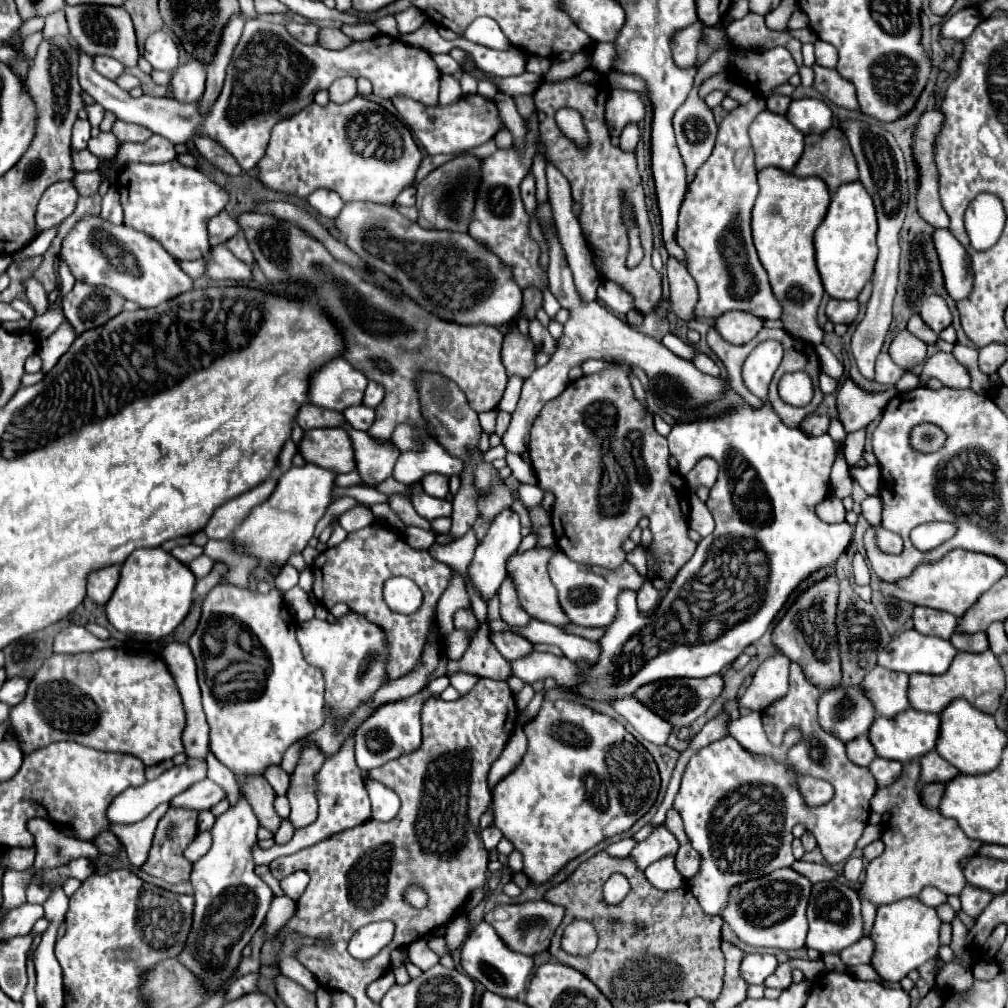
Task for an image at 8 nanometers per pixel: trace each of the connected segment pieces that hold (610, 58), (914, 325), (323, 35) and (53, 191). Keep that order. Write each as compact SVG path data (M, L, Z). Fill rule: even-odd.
M606 42L606 44L596 44L594 54L592 54L592 66L598 68L598 72L606 74L612 70L616 62L616 46Z
M916 314L916 316L910 316L910 320L908 320L908 330L916 336L916 338L920 338L920 340L924 340L926 344L934 344L936 340L938 340L938 334L934 334L926 324L924 324L924 320Z
M322 28L320 30L320 40L318 40L320 46L326 46L326 48L344 48L344 46L350 46L350 42L354 42L354 40L348 38L338 28Z
M64 180L48 187L38 204L36 222L38 230L48 230L64 222L76 208L80 194L74 186L74 180Z

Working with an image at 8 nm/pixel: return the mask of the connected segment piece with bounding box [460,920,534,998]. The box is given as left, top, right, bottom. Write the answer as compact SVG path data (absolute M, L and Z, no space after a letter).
M484 920L468 934L468 940L460 948L460 964L464 972L474 980L480 982L486 990L504 996L504 998L518 998L528 986L530 974L534 970L534 958L510 952L504 942L498 938L494 928Z

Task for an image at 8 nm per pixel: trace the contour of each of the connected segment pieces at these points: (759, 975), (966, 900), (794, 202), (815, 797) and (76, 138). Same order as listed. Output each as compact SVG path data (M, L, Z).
M750 954L744 956L740 974L748 984L764 984L764 980L776 970L778 960L772 954Z
M966 886L960 894L960 900L962 900L962 910L972 916L972 918L978 918L982 914L982 910L990 904L992 900L992 894L982 890L982 888L974 888L974 886Z
M780 168L758 170L760 192L752 208L752 238L762 266L768 272L768 280L776 300L782 306L784 330L794 338L802 338L810 344L822 344L822 328L816 314L824 296L822 280L814 262L814 230L826 216L830 204L830 192L816 176L798 178Z
M798 778L798 784L800 784L800 792L804 794L806 802L810 802L810 806L818 806L818 804L824 804L832 798L834 790L828 782L824 780L818 780L818 778Z
M78 118L72 132L72 144L76 144L76 148L86 148L88 140L90 140L90 124L88 120Z

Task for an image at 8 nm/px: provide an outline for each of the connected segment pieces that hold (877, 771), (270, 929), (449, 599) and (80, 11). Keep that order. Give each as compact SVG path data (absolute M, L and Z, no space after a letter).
M874 758L872 764L868 766L868 770L872 772L872 776L876 778L878 788L886 788L892 786L900 774L902 774L902 764L896 760L884 760L884 758Z
M274 896L270 912L264 920L264 940L270 940L272 936L276 936L278 930L280 931L287 924L288 913L294 913L295 910L295 901L286 896Z
M452 570L452 584L440 596L438 610L436 610L436 620L438 620L440 632L444 636L448 636L450 632L454 632L454 624L452 624L454 612L460 610L460 608L468 608L468 606L470 606L470 600L468 600L466 588L464 588L464 580L460 578L458 572Z
M80 4L66 6L66 20L70 28L70 36L76 40L78 48L88 52L90 56L110 56L122 62L126 68L138 64L138 46L132 28L132 20L122 6L98 6L98 4Z

